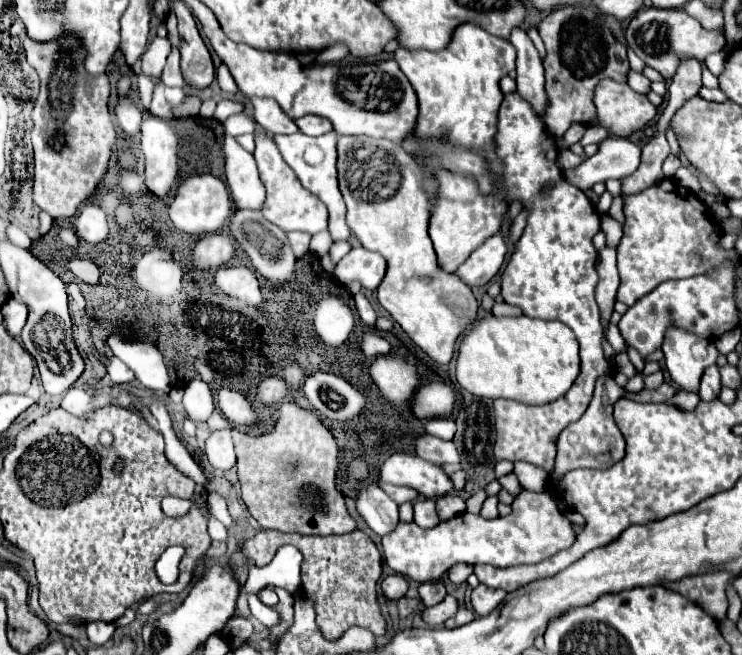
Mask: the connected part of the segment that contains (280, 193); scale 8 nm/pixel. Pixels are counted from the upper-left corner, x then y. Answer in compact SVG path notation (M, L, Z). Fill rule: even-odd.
M256 131L254 139L256 139L254 158L257 169L260 171L260 181L266 187L266 201L264 201L264 211L262 211L264 217L270 223L282 227L282 231L306 231L310 235L324 231L328 227L328 211L324 203L320 203L320 199L316 199L316 195L312 195L310 191L304 191L294 171L278 155L278 149L270 135Z

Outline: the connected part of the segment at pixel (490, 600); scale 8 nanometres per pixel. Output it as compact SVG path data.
M478 585L472 591L472 607L474 607L476 615L488 615L492 609L496 609L504 601L504 597L506 597L506 591Z

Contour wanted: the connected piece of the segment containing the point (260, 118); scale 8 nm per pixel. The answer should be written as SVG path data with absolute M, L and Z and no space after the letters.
M250 99L252 107L254 107L254 119L256 123L270 135L278 135L278 133L296 133L298 127L292 119L288 119L284 115L284 111L280 109L280 105L272 99Z

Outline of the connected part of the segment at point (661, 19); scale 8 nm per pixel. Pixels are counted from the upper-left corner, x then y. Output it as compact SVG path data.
M644 7L632 17L632 21L628 23L628 29L626 29L626 41L628 41L628 47L648 67L656 69L664 79L674 77L674 73L684 57L686 59L694 57L700 63L704 63L704 59L710 53L718 53L726 45L724 29L708 31L682 9L658 9L658 7Z

